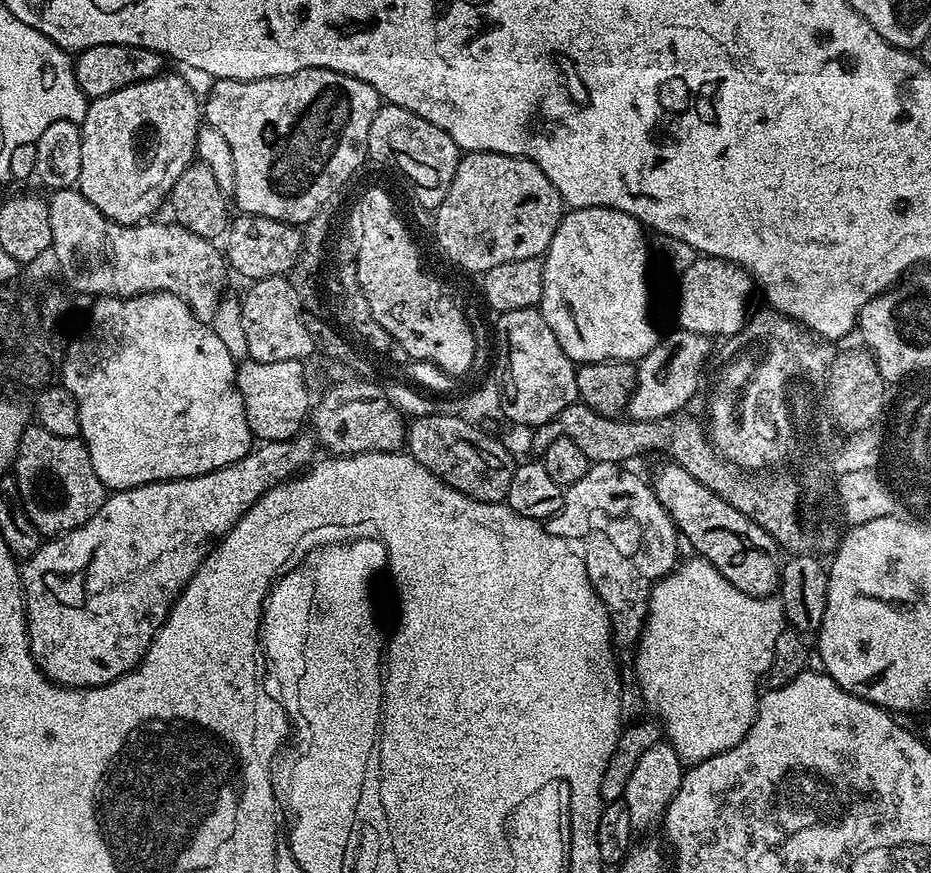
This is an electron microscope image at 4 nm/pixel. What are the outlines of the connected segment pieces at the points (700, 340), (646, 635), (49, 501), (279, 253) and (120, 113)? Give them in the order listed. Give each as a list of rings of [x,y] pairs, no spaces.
[[[675,330],[665,335],[639,361],[636,370],[636,389],[628,400],[627,415],[633,420],[657,420],[675,416],[677,412],[687,409],[688,403],[696,396],[700,388],[700,375],[704,372],[704,363],[712,352],[713,341],[702,334]]]
[[[691,558],[679,565],[675,570],[669,572],[652,587],[648,597],[648,614],[644,623],[643,634],[640,643],[636,647],[636,678],[645,702],[654,710],[660,710],[659,721],[663,726],[663,733],[672,748],[680,756],[685,765],[700,764],[704,760],[714,758],[742,742],[742,738],[750,730],[753,720],[756,719],[756,705],[758,703],[758,691],[756,688],[768,672],[774,658],[775,643],[780,633],[786,628],[784,607],[776,598],[765,598],[762,596],[751,596],[738,590],[717,568],[709,564],[703,558]]]
[[[39,426],[28,428],[20,440],[19,483],[41,537],[62,536],[73,524],[98,514],[106,499],[106,489],[98,474],[94,474],[94,462],[90,462],[88,447],[83,440],[59,436]]]
[[[240,214],[229,223],[226,233],[228,248],[226,247],[226,264],[240,276],[245,276],[245,281],[251,282],[283,276],[292,271],[301,252],[301,229],[294,224],[284,224],[274,218],[265,216],[249,216]]]
[[[161,74],[152,77],[146,81],[140,81],[134,85],[128,85],[125,88],[114,90],[104,97],[93,99],[86,110],[86,118],[79,125],[81,132],[81,174],[78,183],[78,191],[86,198],[86,202],[90,202],[90,206],[98,209],[106,218],[110,218],[119,224],[143,224],[152,216],[160,207],[165,207],[166,201],[172,195],[172,187],[174,182],[178,182],[178,178],[182,178],[182,170],[186,170],[189,164],[193,163],[196,155],[196,139],[198,138],[198,130],[202,123],[202,100],[196,97],[196,92],[183,80],[180,76],[167,76]]]

